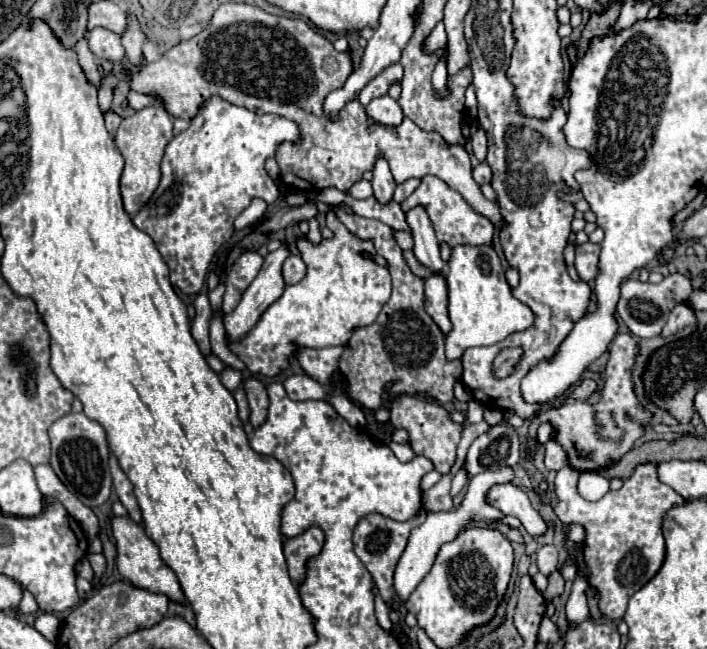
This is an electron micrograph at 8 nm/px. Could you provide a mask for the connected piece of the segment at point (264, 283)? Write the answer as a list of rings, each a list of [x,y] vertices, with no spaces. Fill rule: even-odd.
[[[282,241],[280,249],[266,255],[264,265],[252,285],[244,291],[240,305],[230,313],[224,315],[226,335],[230,341],[238,341],[256,325],[260,315],[266,311],[268,305],[272,305],[284,291],[284,277],[282,277],[282,263],[290,255],[288,245]]]

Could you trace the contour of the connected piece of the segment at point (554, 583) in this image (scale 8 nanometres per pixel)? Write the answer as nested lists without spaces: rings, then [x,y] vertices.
[[[556,569],[550,577],[548,577],[548,587],[544,591],[544,597],[546,597],[547,602],[551,602],[554,597],[558,597],[560,593],[564,591],[564,579],[560,575],[560,571]]]

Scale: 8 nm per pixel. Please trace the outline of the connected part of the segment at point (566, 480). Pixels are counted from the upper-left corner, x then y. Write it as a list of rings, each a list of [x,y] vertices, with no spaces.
[[[656,463],[640,465],[634,475],[624,481],[622,489],[608,491],[604,499],[596,503],[578,495],[576,479],[572,479],[572,469],[568,469],[568,465],[558,471],[554,481],[558,495],[554,513],[562,523],[578,523],[584,527],[584,561],[586,567],[590,567],[588,581],[600,593],[600,611],[614,621],[624,617],[630,597],[660,571],[666,555],[662,519],[668,509],[686,503],[672,487],[658,481],[656,469]]]

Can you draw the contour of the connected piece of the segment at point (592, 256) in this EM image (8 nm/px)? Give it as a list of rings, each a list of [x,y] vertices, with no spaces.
[[[584,243],[584,245],[576,245],[576,273],[580,277],[580,281],[590,283],[596,273],[598,273],[598,255],[600,255],[600,245],[596,243]]]

